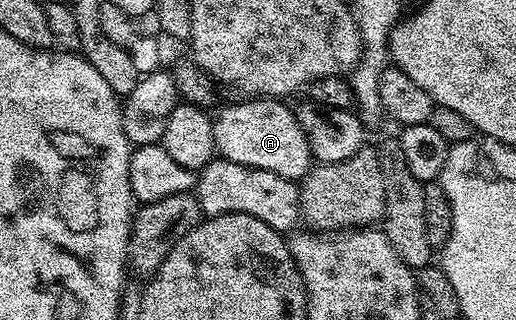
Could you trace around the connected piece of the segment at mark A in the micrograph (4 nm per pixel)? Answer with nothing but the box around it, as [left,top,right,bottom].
[212,97,315,179]

